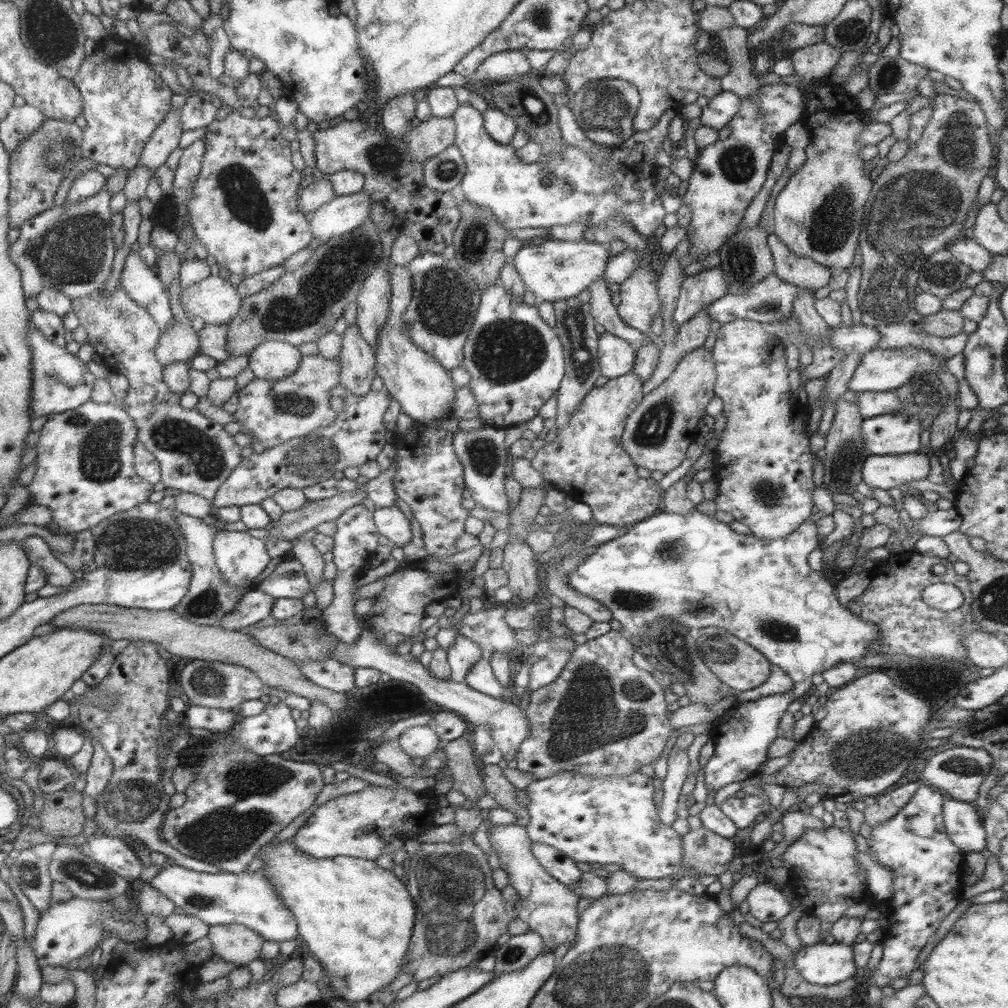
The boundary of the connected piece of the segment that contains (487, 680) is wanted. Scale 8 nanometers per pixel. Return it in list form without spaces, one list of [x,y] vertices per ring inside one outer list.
[[[483,658],[477,660],[469,669],[469,672],[465,675],[464,683],[469,688],[486,694],[487,696],[496,699],[502,696],[503,700],[515,701],[516,693],[507,691],[505,687],[501,686],[495,680],[490,664]]]

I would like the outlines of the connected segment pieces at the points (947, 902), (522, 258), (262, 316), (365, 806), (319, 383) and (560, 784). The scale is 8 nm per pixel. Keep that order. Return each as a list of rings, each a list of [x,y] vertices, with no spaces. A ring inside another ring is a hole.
[[[920,783],[914,792],[914,796],[895,816],[882,822],[879,826],[873,826],[871,836],[867,838],[869,855],[877,864],[888,868],[892,874],[893,894],[884,902],[889,904],[887,914],[892,916],[892,921],[883,927],[883,937],[879,942],[882,945],[882,956],[875,968],[870,972],[871,985],[878,988],[888,986],[891,980],[900,976],[907,976],[917,968],[915,959],[923,950],[927,942],[931,942],[935,936],[935,929],[943,919],[955,908],[962,899],[962,870],[964,852],[959,850],[947,836],[942,821],[942,805],[945,794],[929,784]]]
[[[545,237],[532,244],[523,244],[512,263],[527,292],[533,294],[537,301],[553,304],[577,297],[581,291],[588,290],[597,278],[603,279],[609,256],[610,249],[602,243],[585,239],[562,241]]]
[[[368,218],[359,228],[319,242],[311,252],[309,259],[293,272],[285,272],[273,284],[264,290],[245,296],[241,300],[241,309],[231,318],[227,326],[227,351],[231,356],[249,354],[255,346],[269,340],[287,342],[299,347],[303,343],[317,342],[321,334],[333,331],[335,320],[343,316],[343,310],[349,303],[356,302],[363,278],[379,264],[381,260],[381,243],[377,237],[378,228]]]
[[[400,785],[393,789],[365,786],[360,792],[337,796],[318,805],[292,836],[293,842],[302,853],[310,857],[348,856],[375,861],[391,838],[406,836],[412,839],[434,828],[433,815],[438,810],[435,806],[436,795],[433,788],[415,792]],[[366,826],[375,826],[375,829],[369,832]]]
[[[321,353],[303,355],[297,368],[277,380],[254,378],[237,392],[238,406],[234,419],[252,432],[264,448],[291,441],[296,436],[305,438],[317,429],[331,426],[335,412],[329,405],[329,391],[339,384],[340,361],[328,359]]]
[[[563,771],[543,779],[533,778],[526,788],[526,794],[529,797],[526,810],[530,818],[524,827],[532,842],[551,846],[575,862],[621,865],[623,872],[638,880],[666,878],[682,868],[682,836],[659,821],[658,809],[653,802],[653,780],[649,776],[635,772],[619,779],[593,779]]]

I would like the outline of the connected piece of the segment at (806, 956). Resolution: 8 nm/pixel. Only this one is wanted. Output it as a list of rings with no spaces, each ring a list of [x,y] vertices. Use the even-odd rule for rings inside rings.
[[[837,942],[801,945],[792,962],[805,982],[821,986],[843,982],[854,976],[857,969],[850,945]]]

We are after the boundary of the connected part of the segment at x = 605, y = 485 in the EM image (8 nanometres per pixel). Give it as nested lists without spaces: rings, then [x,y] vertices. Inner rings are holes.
[[[633,372],[609,378],[603,386],[594,386],[573,409],[575,413],[568,424],[556,428],[556,437],[547,440],[530,460],[530,465],[553,488],[574,502],[587,504],[594,522],[622,530],[657,512],[662,500],[658,482],[637,475],[636,466],[620,443],[627,417],[642,400],[641,390],[642,380]]]

